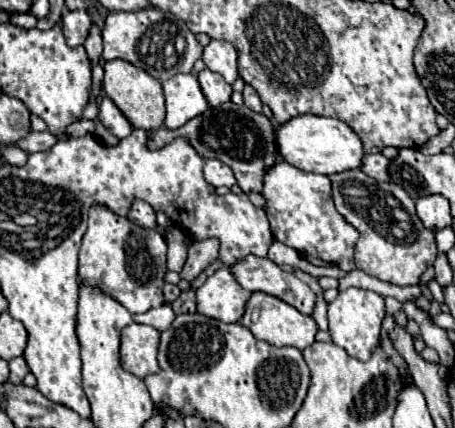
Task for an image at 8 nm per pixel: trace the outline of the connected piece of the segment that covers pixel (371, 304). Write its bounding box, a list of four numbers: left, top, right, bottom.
[328,288,384,360]

